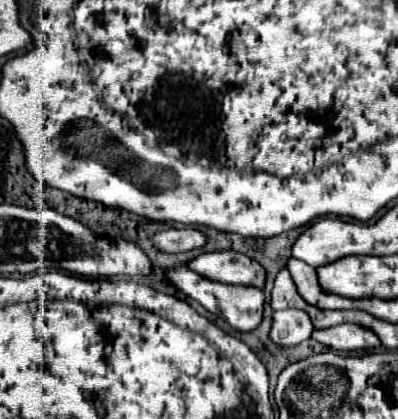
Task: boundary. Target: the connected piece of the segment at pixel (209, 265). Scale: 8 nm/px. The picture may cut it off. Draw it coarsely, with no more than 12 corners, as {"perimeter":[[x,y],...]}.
{"perimeter":[[234,250],[202,254],[188,268],[214,282],[266,284],[266,270]]}

